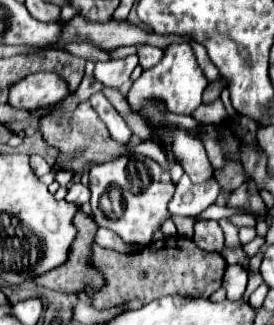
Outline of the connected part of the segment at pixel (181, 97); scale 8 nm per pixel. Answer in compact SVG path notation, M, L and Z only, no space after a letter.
M179 43L179 45L169 45L165 49L165 57L151 69L145 69L141 73L141 77L131 85L129 93L127 93L127 101L131 105L133 111L139 111L145 103L145 99L159 99L165 103L165 107L171 113L179 113L179 115L191 115L201 101L201 91L205 89L207 81L203 81L205 75L201 71L201 67L197 65L197 59L191 51L191 47L187 43Z

